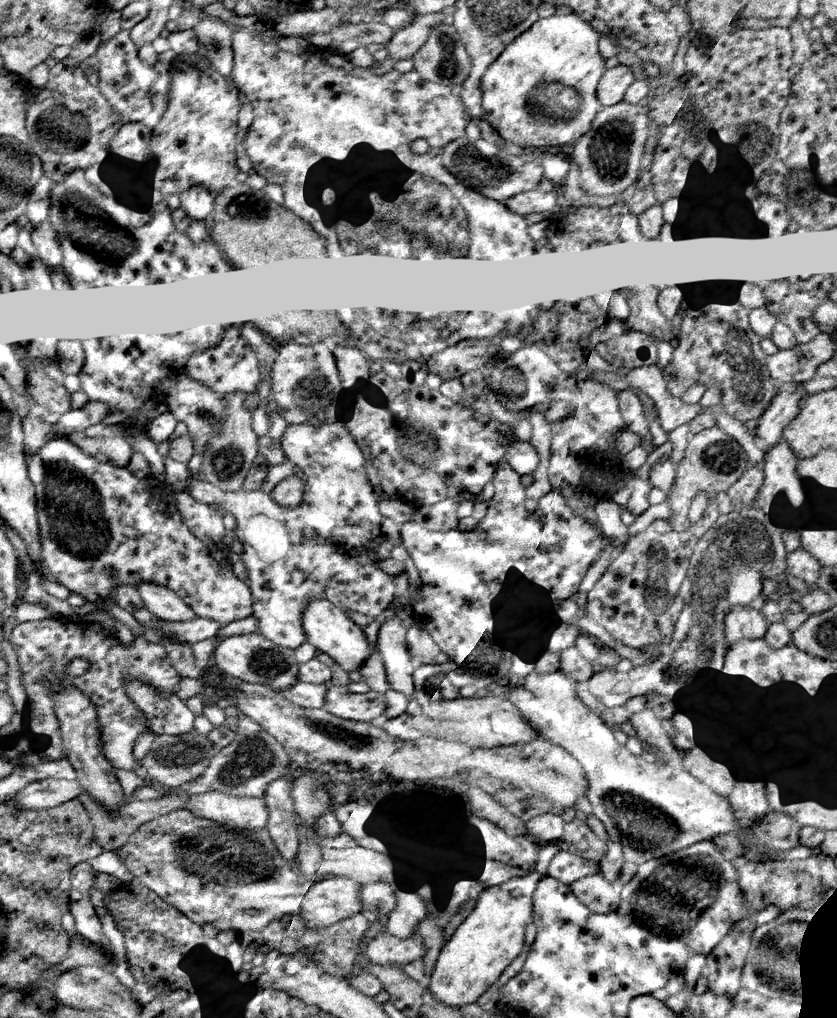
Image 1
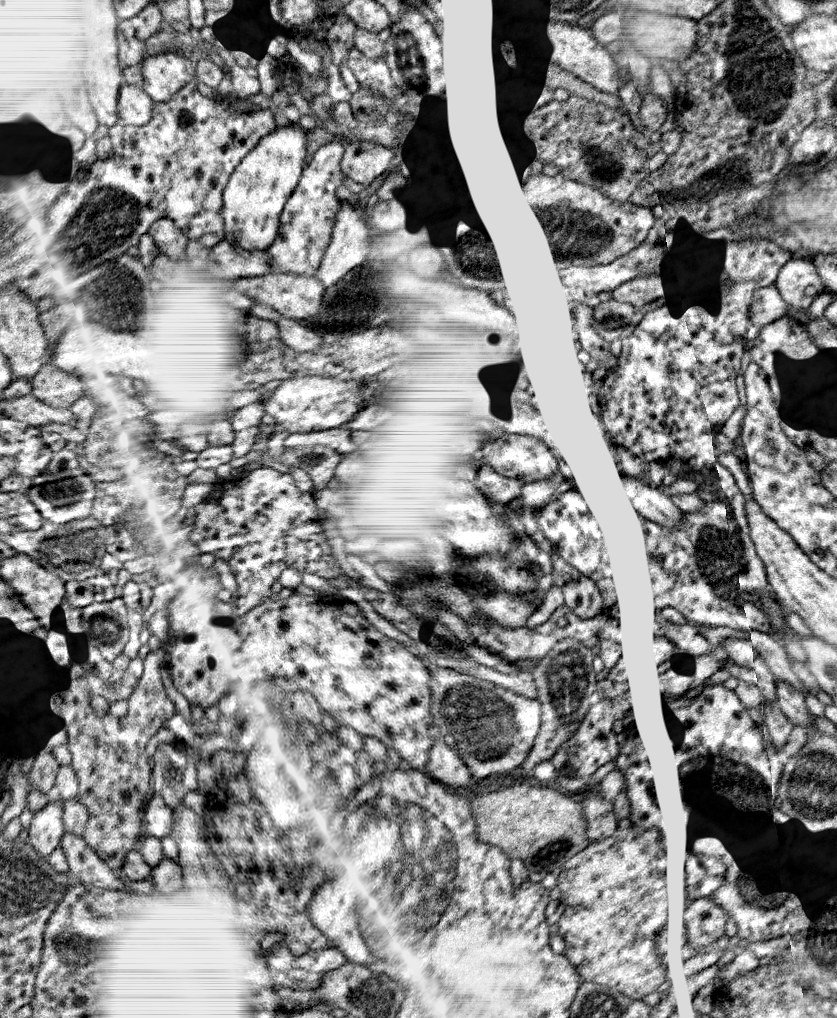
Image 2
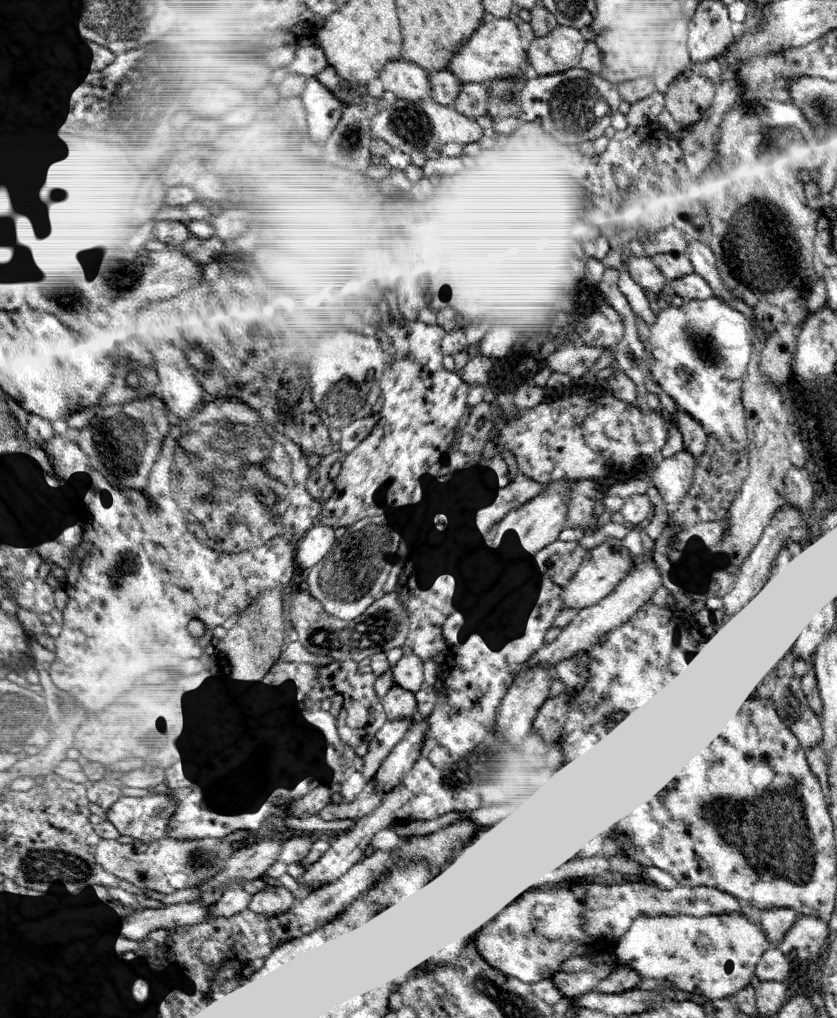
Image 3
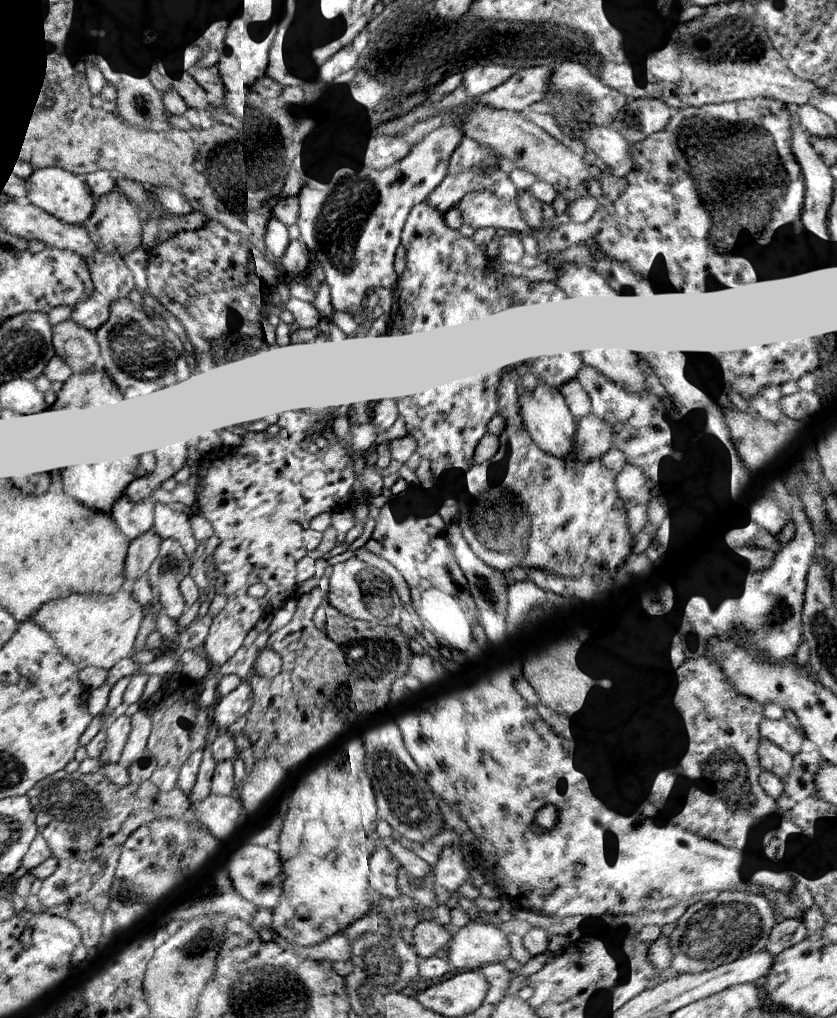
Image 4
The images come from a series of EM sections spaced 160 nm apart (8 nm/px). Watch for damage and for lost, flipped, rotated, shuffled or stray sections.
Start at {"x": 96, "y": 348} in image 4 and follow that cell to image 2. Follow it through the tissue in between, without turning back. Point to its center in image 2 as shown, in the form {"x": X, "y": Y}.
{"x": 16, "y": 506}

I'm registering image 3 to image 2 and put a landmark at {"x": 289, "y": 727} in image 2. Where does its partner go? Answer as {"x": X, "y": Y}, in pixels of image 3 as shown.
{"x": 347, "y": 390}

